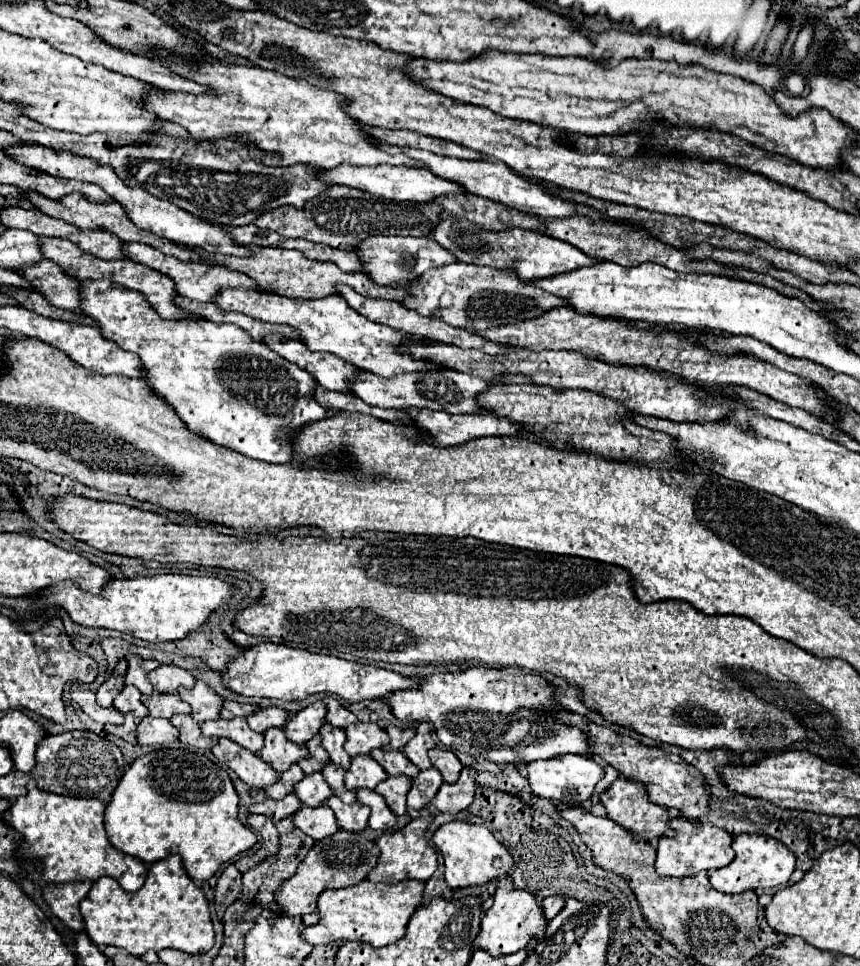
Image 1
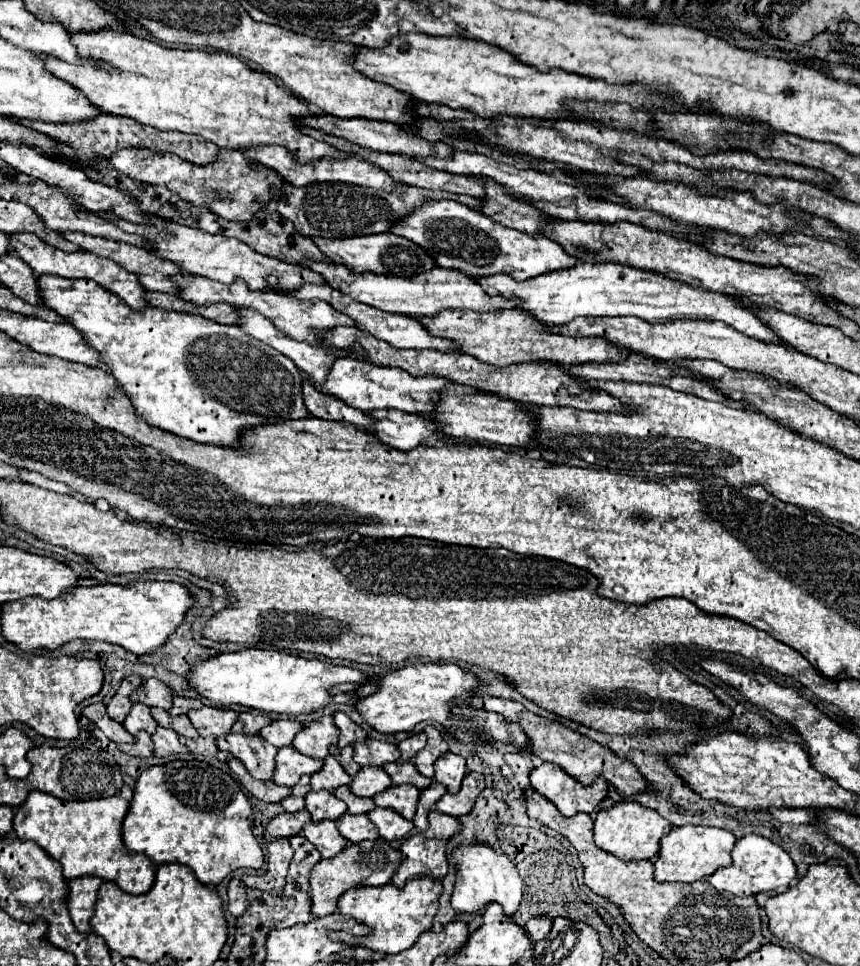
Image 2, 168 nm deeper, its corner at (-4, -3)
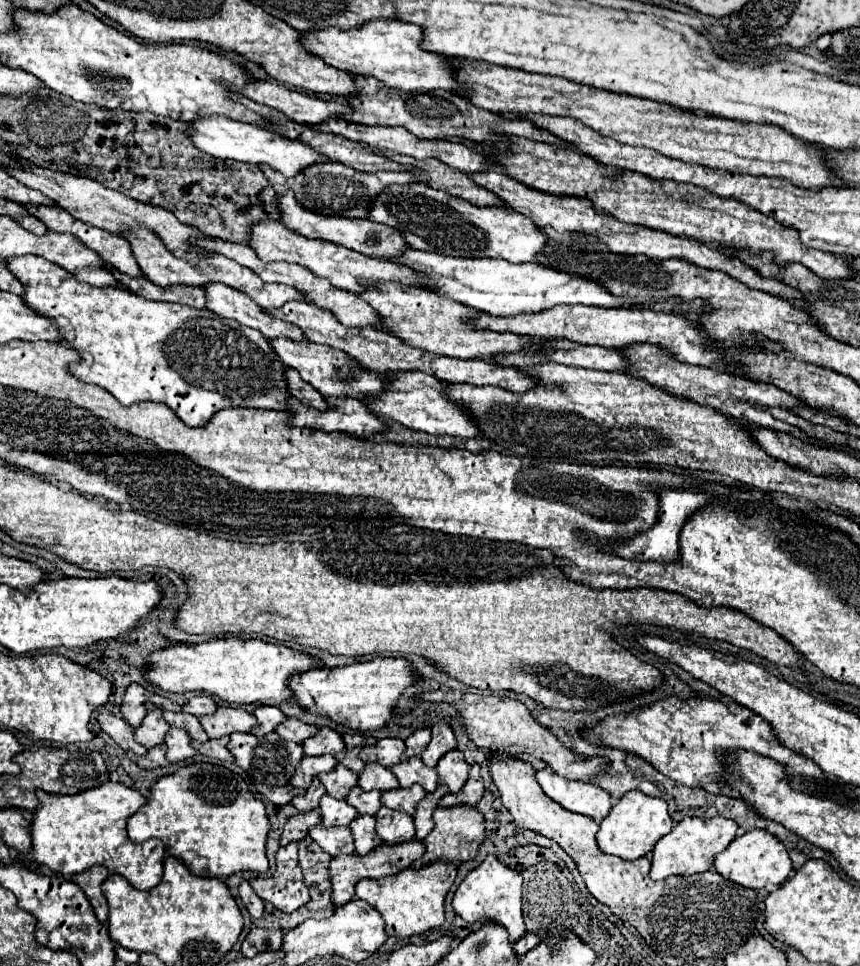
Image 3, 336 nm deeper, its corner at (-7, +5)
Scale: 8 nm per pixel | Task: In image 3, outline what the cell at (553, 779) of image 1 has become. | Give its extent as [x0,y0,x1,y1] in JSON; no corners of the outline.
[537,767,611,823]

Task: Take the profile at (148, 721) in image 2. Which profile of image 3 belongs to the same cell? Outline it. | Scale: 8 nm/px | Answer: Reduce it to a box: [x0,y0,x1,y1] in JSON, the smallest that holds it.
[135,707,169,747]

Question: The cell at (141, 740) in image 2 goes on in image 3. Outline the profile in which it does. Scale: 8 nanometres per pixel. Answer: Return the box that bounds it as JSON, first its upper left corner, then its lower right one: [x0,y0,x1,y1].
[127,743,167,769]

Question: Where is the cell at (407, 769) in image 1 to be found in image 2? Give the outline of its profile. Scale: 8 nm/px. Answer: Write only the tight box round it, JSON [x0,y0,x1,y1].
[384,761,432,791]

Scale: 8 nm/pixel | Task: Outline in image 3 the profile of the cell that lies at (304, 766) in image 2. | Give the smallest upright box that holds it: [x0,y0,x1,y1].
[289,755,337,789]

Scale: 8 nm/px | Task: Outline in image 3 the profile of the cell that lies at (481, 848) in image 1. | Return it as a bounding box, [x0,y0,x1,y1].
[453,855,525,941]

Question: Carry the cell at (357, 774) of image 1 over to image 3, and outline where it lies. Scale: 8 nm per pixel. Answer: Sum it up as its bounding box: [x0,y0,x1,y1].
[359,763,399,791]

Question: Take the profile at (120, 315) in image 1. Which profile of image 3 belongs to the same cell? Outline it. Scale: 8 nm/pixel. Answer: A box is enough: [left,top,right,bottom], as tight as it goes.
[7,255,289,427]

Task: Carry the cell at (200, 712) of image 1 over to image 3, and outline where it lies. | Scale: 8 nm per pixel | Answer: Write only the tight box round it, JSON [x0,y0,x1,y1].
[199,707,257,737]

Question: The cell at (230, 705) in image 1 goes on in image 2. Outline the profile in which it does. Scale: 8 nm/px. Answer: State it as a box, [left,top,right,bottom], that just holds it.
[232,711,270,735]

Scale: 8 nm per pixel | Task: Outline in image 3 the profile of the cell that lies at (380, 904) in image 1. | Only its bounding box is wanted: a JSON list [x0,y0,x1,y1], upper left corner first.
[355,861,457,937]

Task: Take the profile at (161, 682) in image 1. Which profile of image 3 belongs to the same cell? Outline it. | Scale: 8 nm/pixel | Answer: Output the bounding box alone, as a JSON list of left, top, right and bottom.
[183,695,217,717]

